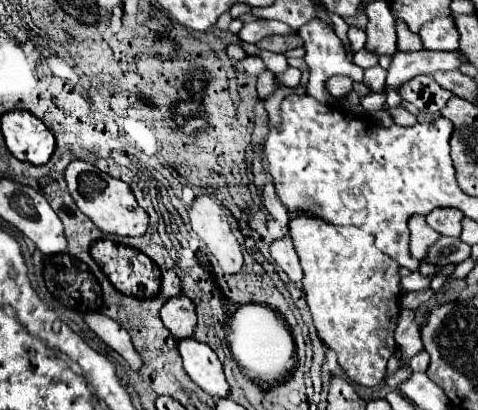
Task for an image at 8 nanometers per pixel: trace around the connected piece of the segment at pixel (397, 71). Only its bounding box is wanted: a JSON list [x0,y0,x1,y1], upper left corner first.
[392,50,460,88]

